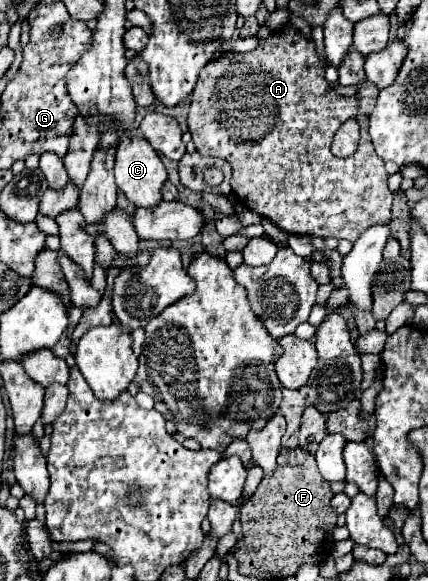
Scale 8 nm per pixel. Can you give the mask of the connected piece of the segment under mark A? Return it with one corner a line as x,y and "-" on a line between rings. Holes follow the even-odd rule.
294,25
262,39
250,53
228,51
202,69
192,91
188,129
200,155
222,157
230,163
232,191
244,207
268,217
286,233
336,237
354,243
370,225
388,225
392,193
386,185
384,161
374,153
368,135
368,117
358,113
356,97
336,95
324,77
326,67
328,61
316,55
314,41
300,35
-
350,117
356,117
360,125
358,149
348,157
334,157
330,153
332,137

